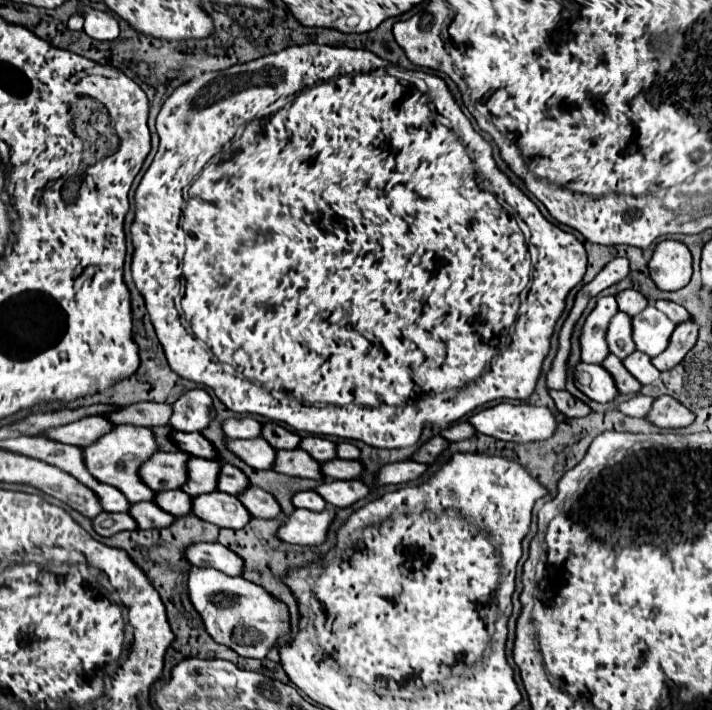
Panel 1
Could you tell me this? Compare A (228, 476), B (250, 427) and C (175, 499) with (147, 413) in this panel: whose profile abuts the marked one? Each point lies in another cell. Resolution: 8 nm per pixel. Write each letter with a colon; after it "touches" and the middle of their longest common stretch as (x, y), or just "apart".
A: apart
B: apart
C: apart

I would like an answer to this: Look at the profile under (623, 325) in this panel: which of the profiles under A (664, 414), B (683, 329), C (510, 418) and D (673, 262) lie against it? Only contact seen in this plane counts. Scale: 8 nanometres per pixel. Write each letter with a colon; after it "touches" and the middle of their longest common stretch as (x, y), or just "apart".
A: apart
B: apart
C: apart
D: apart

